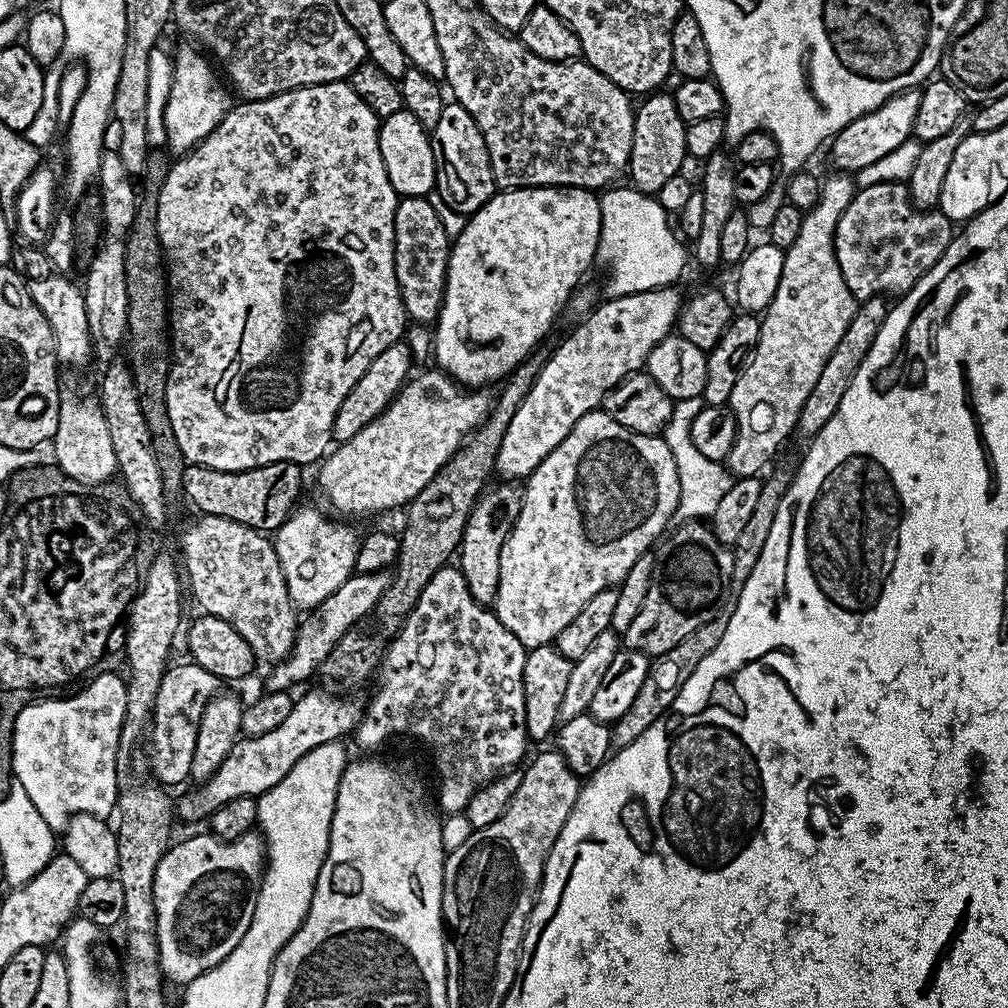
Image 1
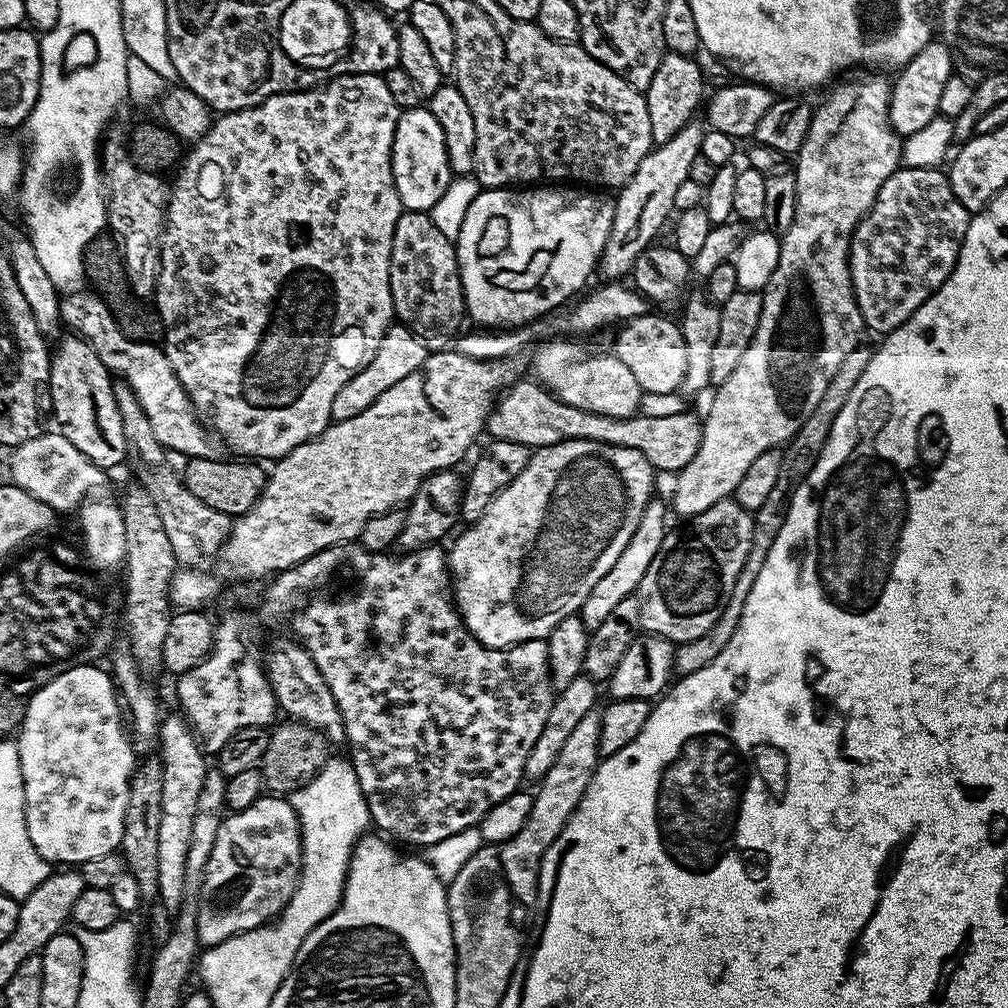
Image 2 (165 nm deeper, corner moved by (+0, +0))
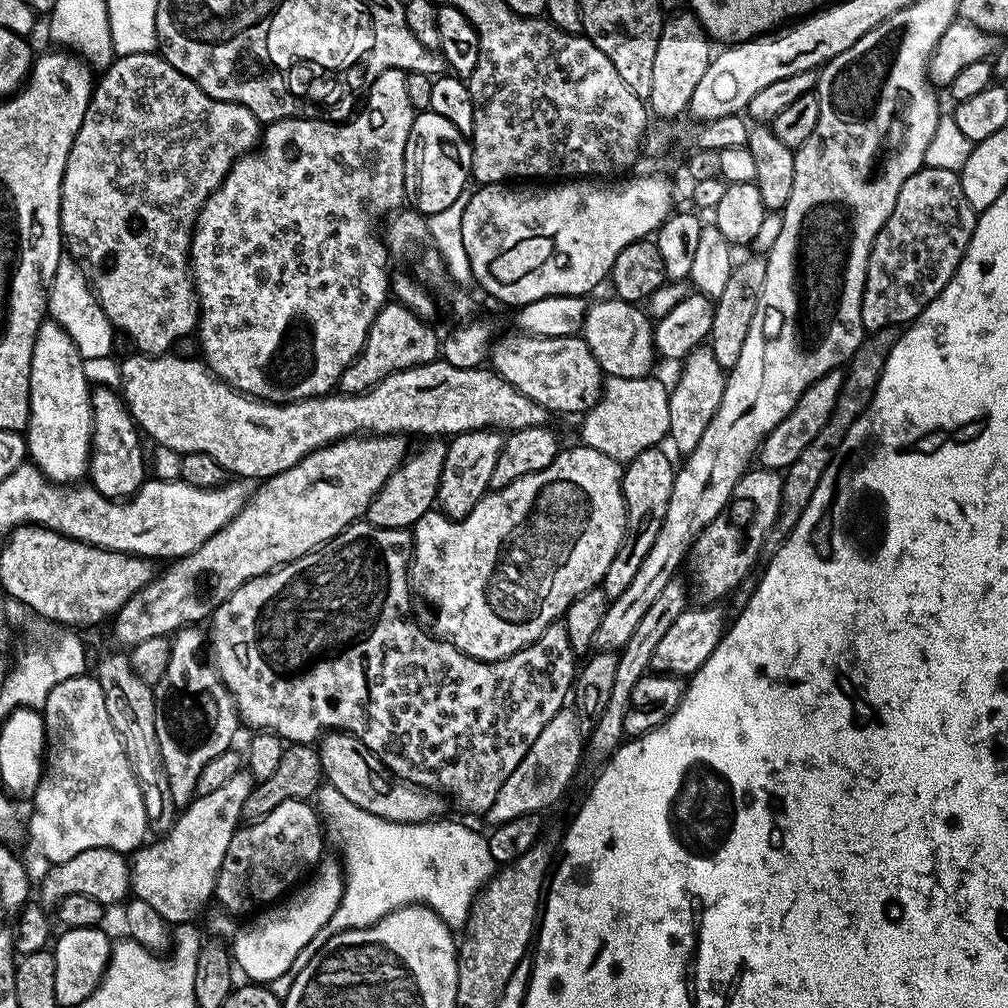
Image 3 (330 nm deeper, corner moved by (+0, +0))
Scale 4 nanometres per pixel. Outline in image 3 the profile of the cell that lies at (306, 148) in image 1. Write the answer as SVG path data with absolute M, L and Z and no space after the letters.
M397 68L378 74L372 87L367 89L367 96L368 101L365 102L364 109L362 104L355 115L343 122L291 116L267 125L258 144L259 150L239 157L232 163L226 178L212 191L198 214L196 226L192 229L190 279L198 301L198 336L200 332L201 352L199 355L218 380L224 381L245 396L269 400L272 404L289 404L295 400L309 400L312 396L329 395L337 387L346 366L354 363L357 354L364 349L366 334L374 318L389 299L390 257L378 231L378 224L376 228L376 219L379 216L387 217L405 203L404 159L414 111L410 104L406 74Z

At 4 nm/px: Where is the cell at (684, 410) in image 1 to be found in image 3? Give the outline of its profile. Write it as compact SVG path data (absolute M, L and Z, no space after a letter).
M653 375L638 378L609 377L598 402L583 413L581 443L626 464L648 448L667 439L670 424L669 387Z

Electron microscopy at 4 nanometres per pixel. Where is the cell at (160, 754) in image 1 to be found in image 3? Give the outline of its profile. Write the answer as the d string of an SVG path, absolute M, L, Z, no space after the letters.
M357 522L348 525L323 548L248 580L222 601L210 617L210 660L236 704L241 725L249 724L252 730L271 730L288 744L311 745L319 741L325 730L351 732L367 746L368 751L380 758L393 776L401 776L403 780L409 780L419 788L443 794L464 812L487 814L490 806L494 806L494 798L498 798L498 790L502 790L506 778L514 774L514 766L518 766L518 762L526 758L530 746L534 746L534 738L538 738L538 734L542 734L542 729L546 727L546 722L550 722L550 718L554 718L554 714L565 707L567 700L564 699L567 696L569 699L574 688L578 657L570 646L570 634L566 634L566 626L562 622L546 626L544 633L533 644L527 644L521 652L515 652L501 660L479 660L460 651L451 639L435 640L430 633L423 632L412 621L414 588L410 583L411 547L412 537L403 528L376 528L367 522Z

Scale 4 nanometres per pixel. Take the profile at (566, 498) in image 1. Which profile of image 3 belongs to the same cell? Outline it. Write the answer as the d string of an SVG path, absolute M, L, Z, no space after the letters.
M565 447L546 470L489 491L462 520L449 520L443 512L429 510L411 529L415 591L432 600L436 608L456 608L460 623L454 643L468 656L501 660L521 652L544 633L546 626L563 617L574 598L597 587L610 570L628 521L622 464L596 449L577 447Z

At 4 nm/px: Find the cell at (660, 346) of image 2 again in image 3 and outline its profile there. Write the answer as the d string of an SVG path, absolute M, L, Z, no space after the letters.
M609 298L598 301L593 308L591 305L585 311L582 338L587 342L605 377L645 377L653 371L652 363L658 360L656 343L652 337L653 327L653 321L643 307L626 300Z

